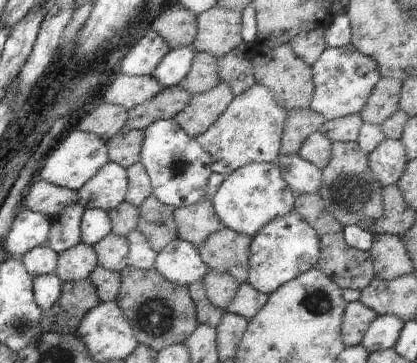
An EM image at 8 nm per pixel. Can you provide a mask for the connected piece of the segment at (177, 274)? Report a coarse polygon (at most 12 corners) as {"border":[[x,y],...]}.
{"border":[[180,239],[156,254],[154,269],[187,288],[208,272],[198,250]]}

